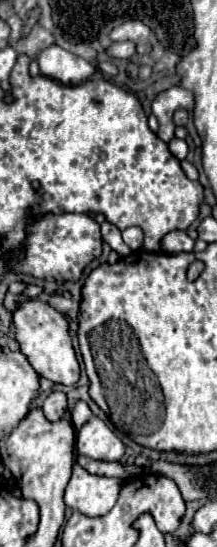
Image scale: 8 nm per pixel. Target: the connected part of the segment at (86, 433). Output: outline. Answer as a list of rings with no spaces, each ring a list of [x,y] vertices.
[[[91,417],[77,431],[77,453],[101,461],[119,461],[125,445],[99,417]]]

